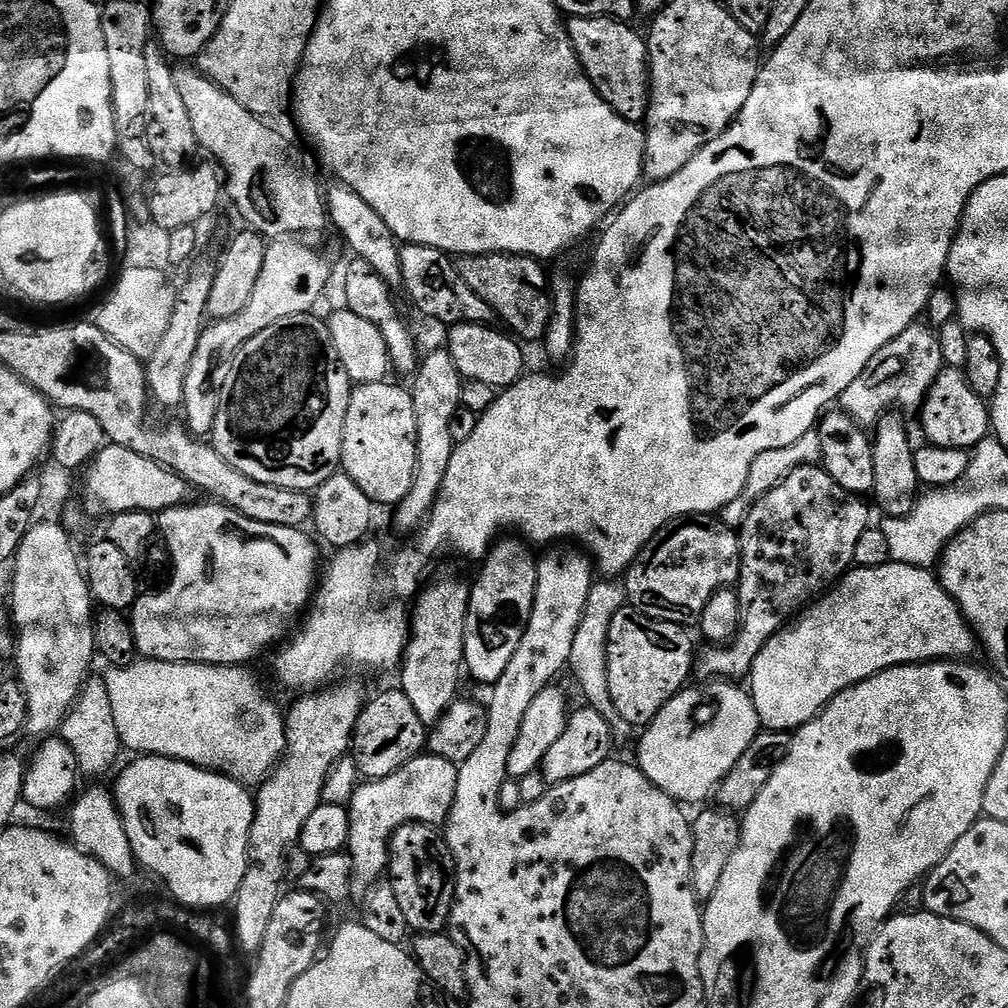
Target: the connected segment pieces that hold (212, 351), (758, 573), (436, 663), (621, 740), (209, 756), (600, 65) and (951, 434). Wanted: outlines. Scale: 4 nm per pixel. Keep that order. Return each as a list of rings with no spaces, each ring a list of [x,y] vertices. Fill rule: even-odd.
[[[280,238],[269,243],[258,286],[254,286],[254,294],[250,294],[246,310],[242,310],[242,314],[236,314],[234,318],[217,320],[205,327],[198,342],[198,350],[194,350],[194,358],[190,361],[190,374],[186,374],[182,405],[185,416],[183,419],[193,436],[211,437],[218,412],[226,398],[236,356],[242,346],[246,346],[246,342],[250,342],[254,334],[262,334],[266,326],[282,322],[282,318],[311,313],[314,302],[329,291],[328,279],[332,276],[332,268],[328,265],[327,258],[322,253],[315,252],[310,245],[299,244],[298,241],[296,238]]]
[[[807,464],[798,470],[794,470],[784,479],[778,486],[774,486],[774,490],[770,490],[763,498],[756,503],[750,510],[750,514],[745,518],[744,523],[738,529],[740,537],[740,579],[738,581],[738,591],[740,593],[740,605],[742,606],[742,618],[740,619],[740,633],[731,644],[723,646],[708,646],[697,655],[694,661],[694,668],[697,673],[701,672],[704,678],[723,678],[729,682],[740,682],[751,677],[752,667],[754,666],[754,658],[758,658],[758,654],[762,650],[762,646],[766,646],[766,642],[770,642],[770,638],[775,632],[781,631],[799,613],[801,610],[809,607],[821,594],[829,591],[853,567],[854,564],[854,546],[858,546],[858,538],[862,538],[862,534],[870,527],[868,520],[868,508],[863,504],[865,502],[859,495],[850,493],[842,488],[830,476],[823,467]]]
[[[448,576],[445,580],[436,580],[433,584],[425,583],[422,591],[415,597],[414,607],[410,612],[410,635],[408,649],[404,652],[402,671],[399,673],[399,687],[414,702],[414,710],[426,726],[437,724],[458,697],[460,692],[460,675],[465,675],[464,635],[466,634],[466,618],[468,617],[469,581],[459,580],[456,576]]]
[[[610,580],[593,583],[590,596],[583,610],[582,622],[578,626],[578,632],[574,636],[574,643],[571,647],[571,658],[569,667],[578,676],[580,688],[587,700],[587,705],[601,714],[602,718],[610,725],[611,738],[613,745],[620,749],[632,743],[636,738],[635,725],[622,718],[618,708],[610,698],[609,670],[608,670],[608,644],[610,624],[614,620],[614,615],[618,610],[627,605],[627,587],[620,582]],[[620,583],[620,584],[616,584]]]
[[[140,658],[126,669],[108,670],[102,679],[109,691],[121,745],[136,752],[132,754],[168,756],[209,770],[226,770],[227,775],[241,782],[248,782],[251,776],[271,776],[288,750],[286,716],[250,669],[231,664],[183,664]]]
[[[582,16],[568,24],[568,32],[573,47],[584,65],[589,79],[600,89],[601,96],[610,107],[624,120],[640,122],[648,115],[650,93],[652,91],[652,70],[650,67],[650,49],[647,39],[632,29],[631,23],[614,20],[611,16]]]
[[[944,366],[936,376],[928,396],[924,400],[924,436],[933,448],[975,449],[976,445],[989,439],[992,427],[990,404],[970,386],[963,368]]]

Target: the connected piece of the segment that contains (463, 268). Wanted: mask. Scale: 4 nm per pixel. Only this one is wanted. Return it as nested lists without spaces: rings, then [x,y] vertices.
[[[487,252],[481,256],[463,257],[458,267],[470,290],[474,290],[474,294],[478,294],[482,302],[490,302],[497,317],[501,321],[504,319],[509,324],[507,327],[521,341],[543,341],[547,337],[548,327],[552,321],[552,286],[550,276],[544,273],[545,265],[541,261],[531,256]]]

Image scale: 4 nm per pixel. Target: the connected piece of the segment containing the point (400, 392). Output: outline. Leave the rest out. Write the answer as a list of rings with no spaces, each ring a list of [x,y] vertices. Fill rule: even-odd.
[[[392,383],[361,384],[353,387],[350,410],[347,414],[346,430],[344,431],[344,441],[342,442],[342,458],[340,462],[343,471],[348,473],[349,478],[377,506],[400,504],[402,498],[406,498],[406,494],[410,494],[410,488],[414,486],[418,467],[420,427],[414,410],[412,394],[407,387],[399,388],[398,385]]]

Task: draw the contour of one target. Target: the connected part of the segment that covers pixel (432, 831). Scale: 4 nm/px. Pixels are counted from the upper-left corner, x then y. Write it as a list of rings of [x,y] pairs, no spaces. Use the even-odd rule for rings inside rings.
[[[413,822],[403,824],[392,836],[388,844],[388,858],[390,861],[390,885],[396,894],[395,902],[402,910],[409,929],[413,933],[444,932],[448,926],[448,919],[452,913],[452,903],[456,893],[456,861],[448,845],[445,833],[439,827]]]

